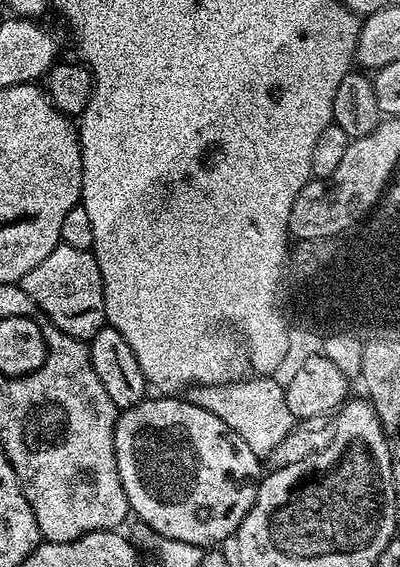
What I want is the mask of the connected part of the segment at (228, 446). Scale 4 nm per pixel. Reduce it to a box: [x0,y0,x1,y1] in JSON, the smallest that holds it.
[113,395,263,547]

